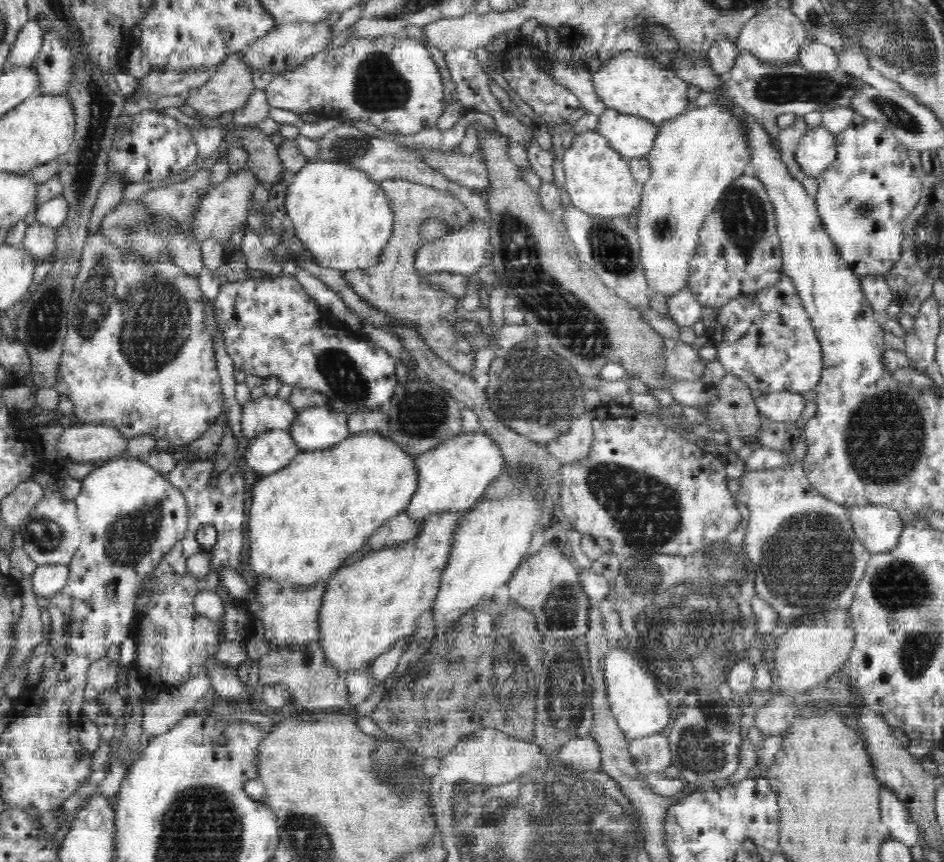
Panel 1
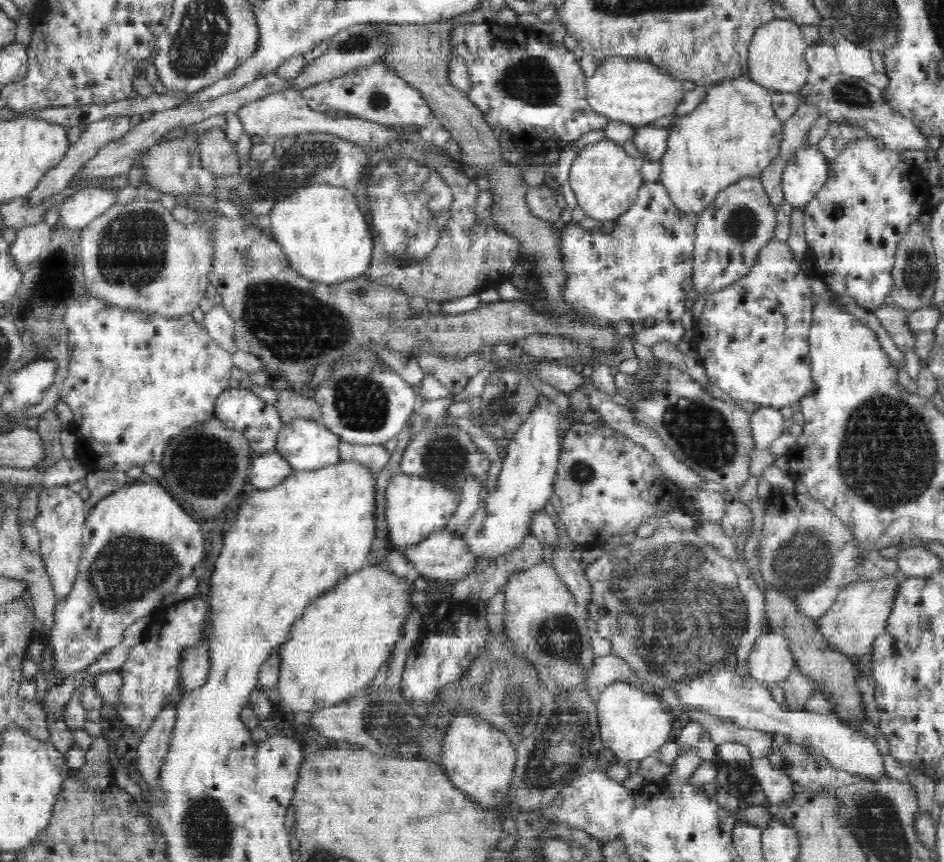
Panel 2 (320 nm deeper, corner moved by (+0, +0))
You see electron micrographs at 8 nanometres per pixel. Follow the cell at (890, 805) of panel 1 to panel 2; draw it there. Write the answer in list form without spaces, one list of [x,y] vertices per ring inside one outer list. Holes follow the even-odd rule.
[[[727,667],[725,670],[715,670],[712,674],[695,678],[692,682],[679,686],[677,695],[692,711],[730,720],[740,728],[758,729],[769,735],[784,735],[791,744],[826,758],[836,770],[874,782],[891,777],[885,767],[890,759],[880,753],[874,738],[850,729],[834,713],[819,714],[804,708],[788,710],[784,704],[774,701],[769,686],[752,680],[748,674],[738,675],[736,669]]]

